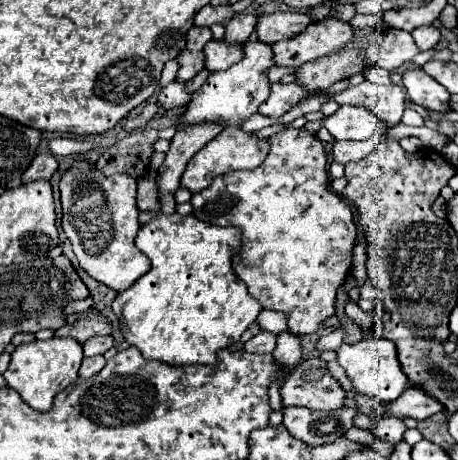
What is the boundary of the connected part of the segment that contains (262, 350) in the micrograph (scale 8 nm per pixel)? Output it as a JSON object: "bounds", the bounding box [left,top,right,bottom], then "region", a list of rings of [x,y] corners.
{"bounds":[244,332,276,354],"region":[[[258,332],[252,340],[248,340],[244,344],[246,352],[256,352],[256,354],[270,354],[276,348],[276,336],[272,336],[270,332]]]}

